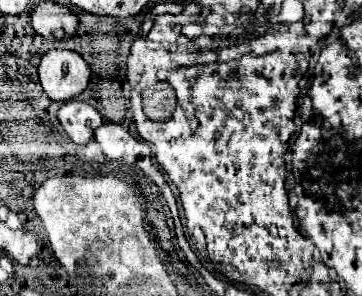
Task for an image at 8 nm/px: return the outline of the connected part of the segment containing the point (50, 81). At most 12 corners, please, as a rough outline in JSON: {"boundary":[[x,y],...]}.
{"boundary":[[48,50],[38,78],[50,100],[66,102],[90,84],[88,62]]}

